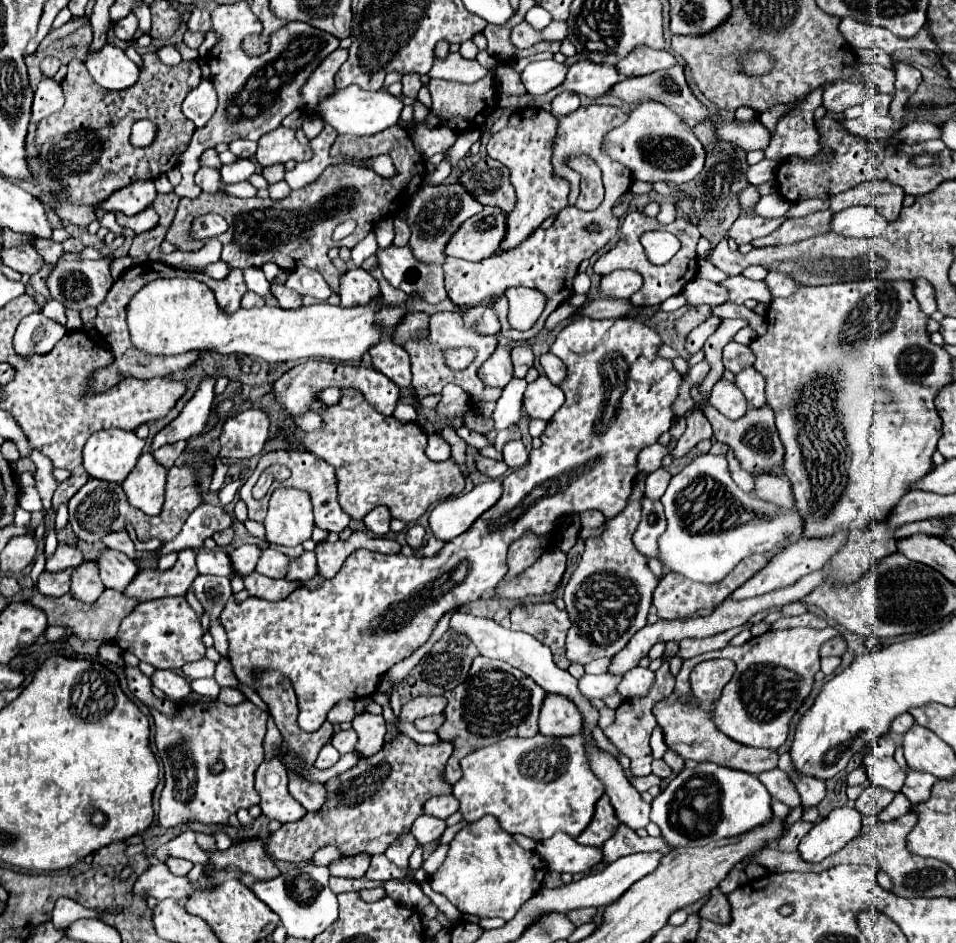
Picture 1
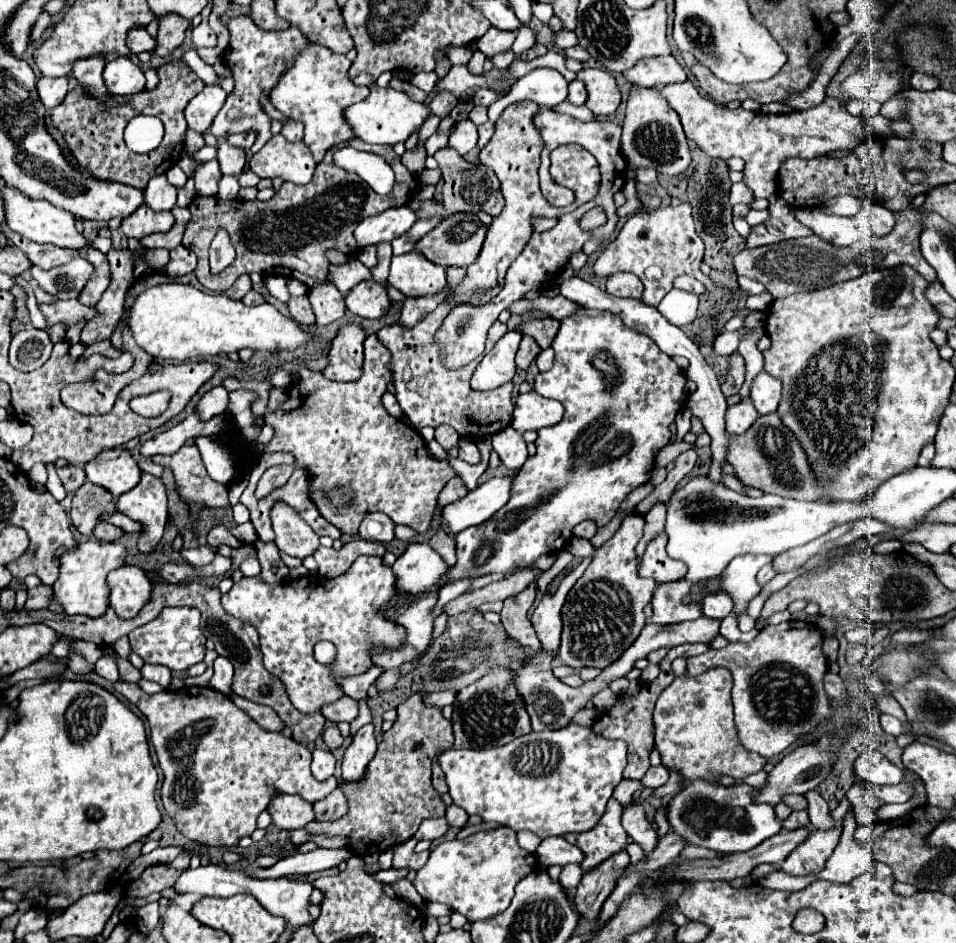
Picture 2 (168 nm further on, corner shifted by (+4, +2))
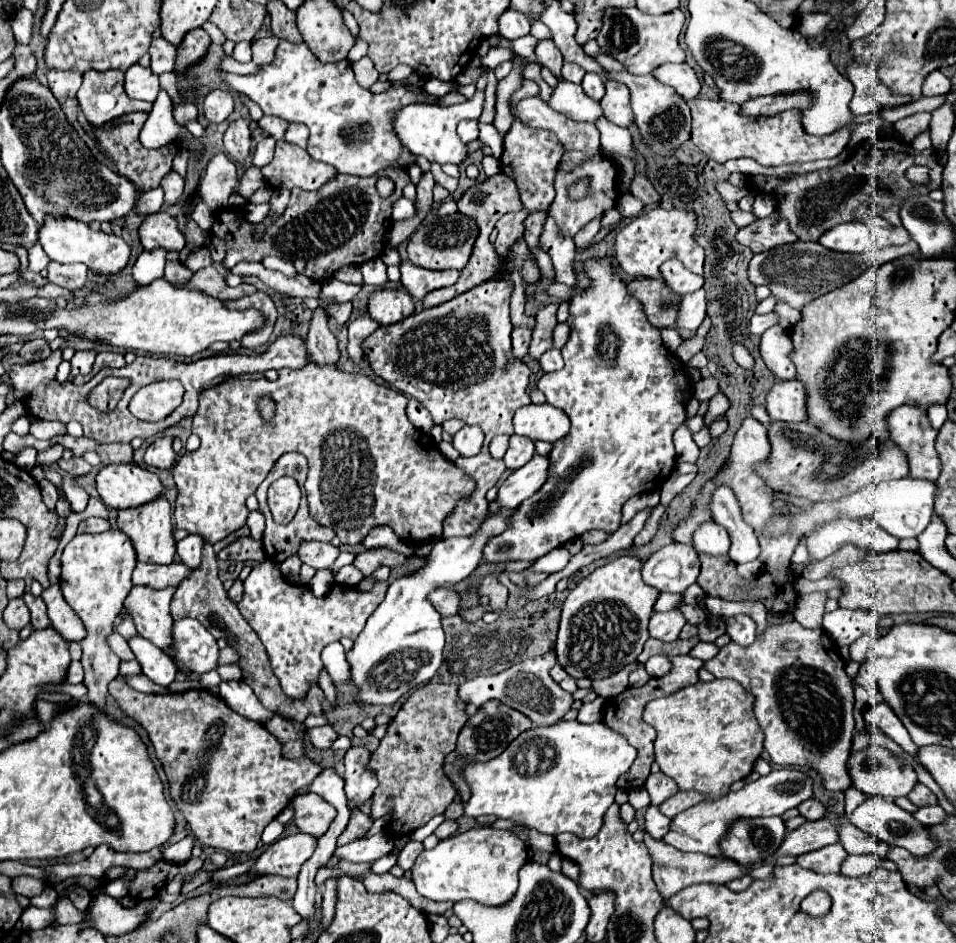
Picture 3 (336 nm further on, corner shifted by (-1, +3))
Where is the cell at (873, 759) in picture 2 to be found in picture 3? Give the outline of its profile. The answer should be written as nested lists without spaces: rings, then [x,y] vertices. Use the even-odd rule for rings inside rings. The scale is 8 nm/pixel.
[[[869,746],[869,748],[853,754],[849,764],[851,764],[849,774],[851,774],[853,786],[865,794],[875,794],[885,800],[895,800],[899,796],[907,796],[917,780],[915,770],[905,760],[901,760],[891,750],[881,748],[881,746]]]

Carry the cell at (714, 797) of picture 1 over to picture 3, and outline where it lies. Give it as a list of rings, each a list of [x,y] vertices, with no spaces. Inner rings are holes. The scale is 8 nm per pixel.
[[[743,818],[729,824],[727,836],[719,842],[723,856],[739,862],[753,864],[769,858],[787,834],[785,822],[773,818]]]

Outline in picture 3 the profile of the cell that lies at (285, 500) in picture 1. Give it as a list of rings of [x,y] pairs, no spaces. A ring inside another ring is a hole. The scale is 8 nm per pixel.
[[[303,540],[303,544],[299,544],[299,552],[297,556],[313,566],[313,568],[331,568],[335,558],[339,556],[339,550],[335,546],[331,546],[329,542],[309,542],[309,540]]]

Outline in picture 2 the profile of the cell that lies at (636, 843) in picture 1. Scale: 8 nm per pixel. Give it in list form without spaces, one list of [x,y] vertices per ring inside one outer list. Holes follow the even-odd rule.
[[[622,851],[606,859],[602,865],[598,865],[596,869],[592,869],[590,873],[582,877],[576,897],[574,897],[574,905],[576,905],[576,911],[584,919],[594,921],[598,917],[602,903],[614,891],[622,875],[622,869],[626,869],[628,863],[630,863],[630,857],[626,851]]]

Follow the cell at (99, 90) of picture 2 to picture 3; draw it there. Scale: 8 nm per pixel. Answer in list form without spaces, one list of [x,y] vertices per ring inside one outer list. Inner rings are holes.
[[[107,70],[107,72],[85,72],[83,84],[77,92],[77,100],[85,118],[95,124],[103,126],[105,122],[127,114],[127,112],[149,112],[151,102],[131,100],[123,90],[123,72]]]

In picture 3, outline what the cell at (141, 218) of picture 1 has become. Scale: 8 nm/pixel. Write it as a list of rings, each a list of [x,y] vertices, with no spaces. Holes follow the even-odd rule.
[[[169,212],[147,214],[139,226],[139,238],[145,250],[153,250],[153,248],[181,250],[185,248],[185,240],[177,226],[177,220]]]

